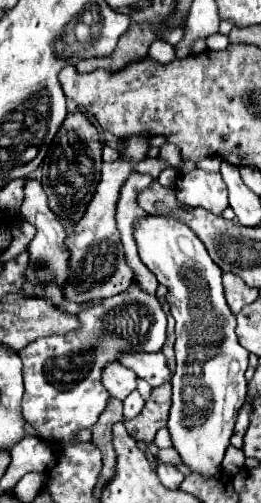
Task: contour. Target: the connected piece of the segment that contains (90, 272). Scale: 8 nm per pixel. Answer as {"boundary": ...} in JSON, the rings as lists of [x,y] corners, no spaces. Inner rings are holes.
{"boundary":[[[138,135],[128,139],[128,145],[124,149],[124,159],[120,157],[112,163],[102,163],[102,177],[98,189],[92,201],[88,203],[84,217],[76,223],[72,231],[68,231],[66,237],[66,247],[70,251],[70,265],[64,287],[64,299],[70,299],[74,303],[88,303],[94,299],[118,295],[120,291],[126,291],[132,285],[134,271],[126,263],[114,213],[116,213],[116,199],[124,179],[130,173],[134,173],[134,165],[146,157],[146,151],[148,151],[148,137]]]}

